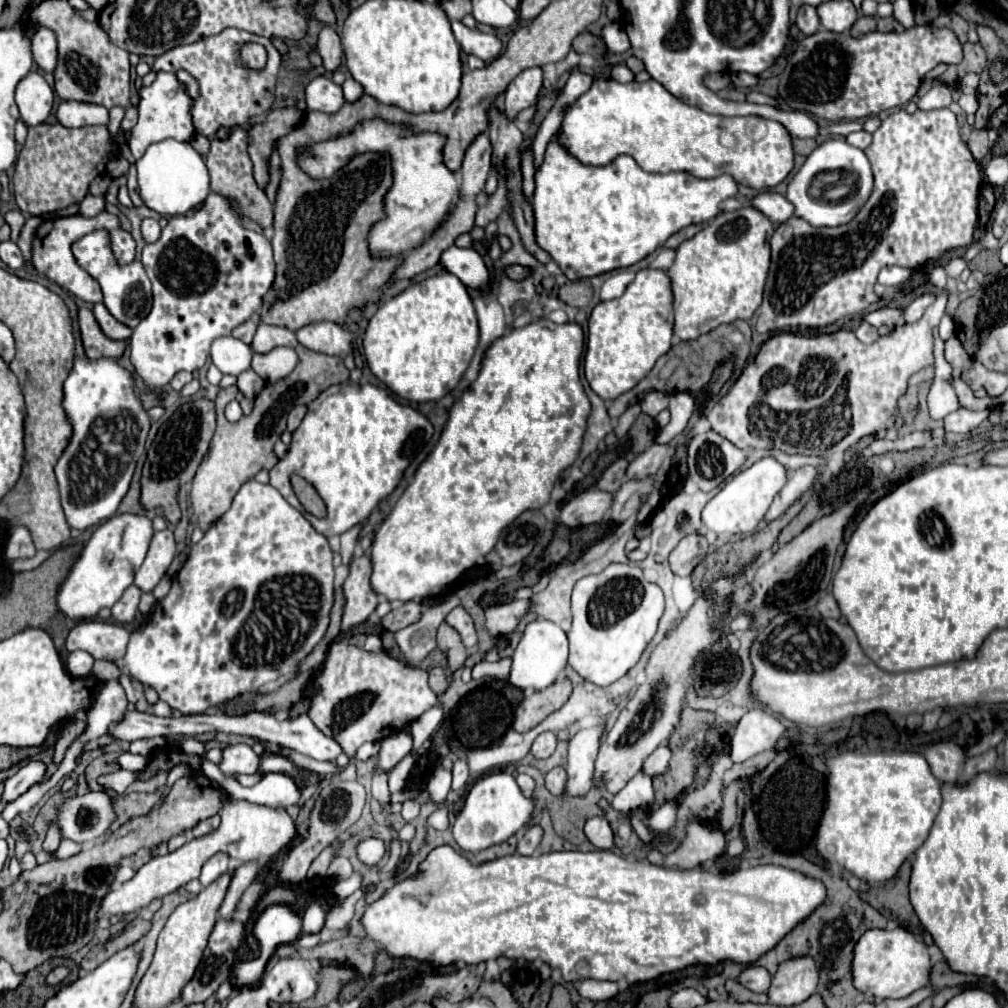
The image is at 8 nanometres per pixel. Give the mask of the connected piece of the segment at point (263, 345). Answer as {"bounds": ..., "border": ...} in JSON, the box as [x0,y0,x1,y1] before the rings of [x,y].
{"bounds":[250,324,298,354],"border":[[[260,324],[250,346],[256,354],[268,354],[276,346],[296,348],[298,340],[296,340],[296,334],[292,330],[286,330],[280,326],[270,326],[270,324]]]}

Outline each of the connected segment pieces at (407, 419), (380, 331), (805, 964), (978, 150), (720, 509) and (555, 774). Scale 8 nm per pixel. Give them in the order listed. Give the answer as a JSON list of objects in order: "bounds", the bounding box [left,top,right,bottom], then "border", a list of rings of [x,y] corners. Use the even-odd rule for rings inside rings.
[{"bounds":[270,381,434,538],"border":[[[351,381],[336,384],[336,386],[326,388],[314,402],[308,404],[308,414],[304,416],[302,424],[294,430],[292,444],[290,444],[286,456],[270,470],[270,484],[296,510],[300,510],[318,532],[322,532],[330,538],[330,536],[342,534],[342,532],[350,530],[352,526],[368,520],[370,512],[380,504],[380,500],[384,500],[386,496],[390,496],[394,492],[400,478],[404,476],[404,470],[410,466],[412,458],[428,444],[432,434],[434,434],[434,428],[426,416],[422,416],[418,410],[414,410],[410,406],[400,406],[382,388],[372,386],[372,384],[360,385]],[[292,472],[306,478],[306,482],[310,482],[318,490],[318,494],[322,496],[326,508],[328,508],[326,518],[316,518],[316,516],[308,514],[304,510],[304,506],[296,500],[296,494],[290,486]]]},{"bounds":[364,272,478,402],"border":[[[450,272],[410,284],[398,296],[384,300],[370,318],[364,334],[364,354],[372,374],[394,394],[410,402],[440,400],[462,380],[478,344],[478,320],[466,286]]]},{"bounds":[768,956,818,1006],"border":[[[796,956],[784,960],[776,974],[772,976],[772,986],[768,998],[778,1006],[802,1004],[816,992],[818,986],[818,966],[812,956]]]},{"bounds":[968,130,992,162],"border":[[[972,130],[970,140],[968,140],[968,148],[970,148],[972,156],[974,156],[978,162],[982,162],[982,160],[990,154],[990,148],[992,148],[992,144],[988,142],[986,130]]]},{"bounds":[702,458,786,534],"border":[[[762,458],[750,468],[730,476],[724,484],[724,488],[704,506],[702,510],[702,522],[712,532],[732,532],[732,534],[744,534],[754,532],[758,524],[764,520],[774,496],[782,490],[786,484],[786,468],[776,462],[774,458]]]},{"bounds":[546,768,566,794],"border":[[[554,768],[546,774],[546,788],[552,794],[564,794],[564,784],[566,784],[566,770],[564,768]]]}]

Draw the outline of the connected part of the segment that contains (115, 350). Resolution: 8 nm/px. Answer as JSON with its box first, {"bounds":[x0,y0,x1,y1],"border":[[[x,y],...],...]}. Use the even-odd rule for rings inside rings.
{"bounds":[78,304,126,360],"border":[[[82,304],[80,312],[78,312],[78,320],[80,320],[80,334],[82,334],[84,350],[90,360],[98,360],[98,358],[120,360],[120,356],[126,350],[126,342],[110,340],[110,338],[106,338],[106,334],[102,334],[102,328],[98,326],[98,322],[94,318],[92,306]]]}

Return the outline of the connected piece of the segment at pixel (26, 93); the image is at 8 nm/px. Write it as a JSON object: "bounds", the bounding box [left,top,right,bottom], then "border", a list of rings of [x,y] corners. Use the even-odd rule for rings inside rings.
{"bounds":[16,72,54,126],"border":[[[30,72],[18,84],[16,104],[20,108],[20,118],[26,122],[26,126],[38,126],[50,116],[54,92],[38,72]]]}

